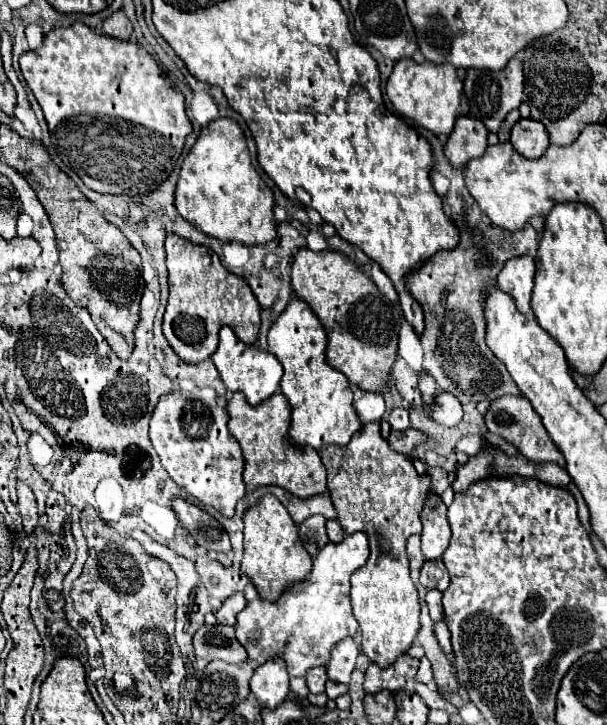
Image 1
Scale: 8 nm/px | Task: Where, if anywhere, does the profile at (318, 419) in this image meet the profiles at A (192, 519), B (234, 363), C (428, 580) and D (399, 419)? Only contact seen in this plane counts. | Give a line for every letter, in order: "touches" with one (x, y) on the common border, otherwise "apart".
A: apart
B: touches (280, 364)
C: apart
D: apart

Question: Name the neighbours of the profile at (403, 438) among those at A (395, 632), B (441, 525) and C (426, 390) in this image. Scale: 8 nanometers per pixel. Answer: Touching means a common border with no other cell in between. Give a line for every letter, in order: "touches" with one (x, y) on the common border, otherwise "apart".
A: touches (396, 450)
B: apart
C: apart

